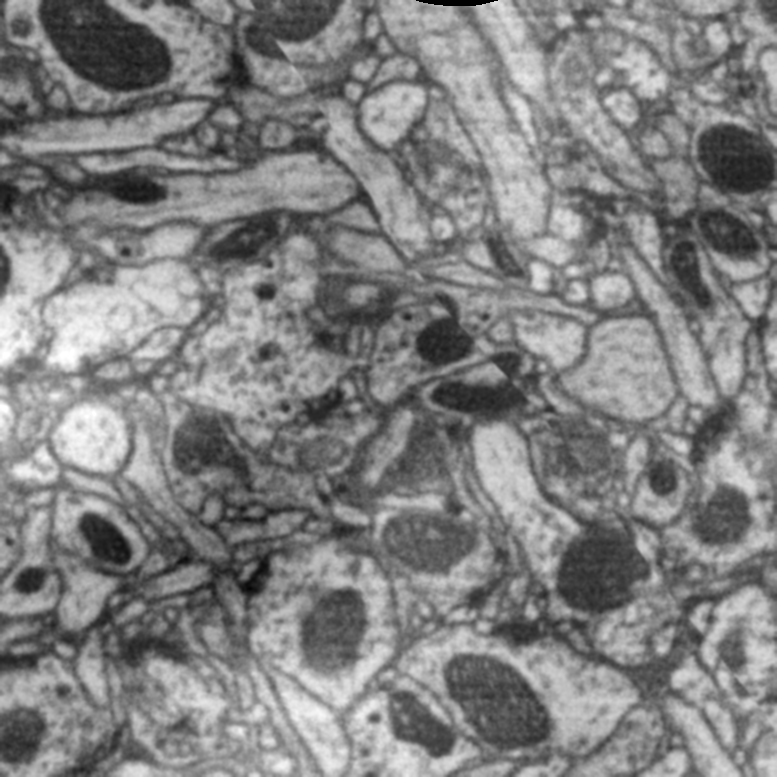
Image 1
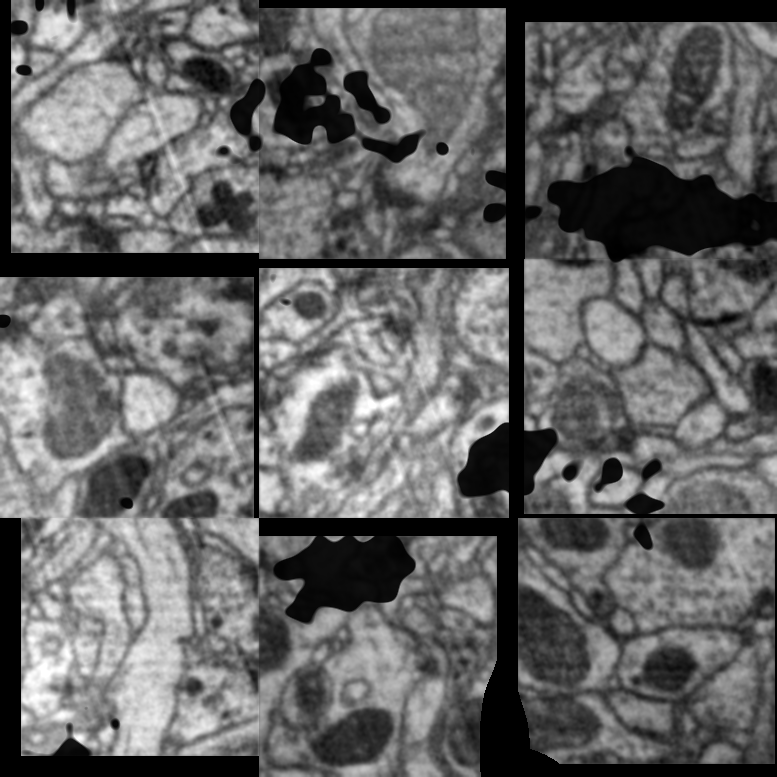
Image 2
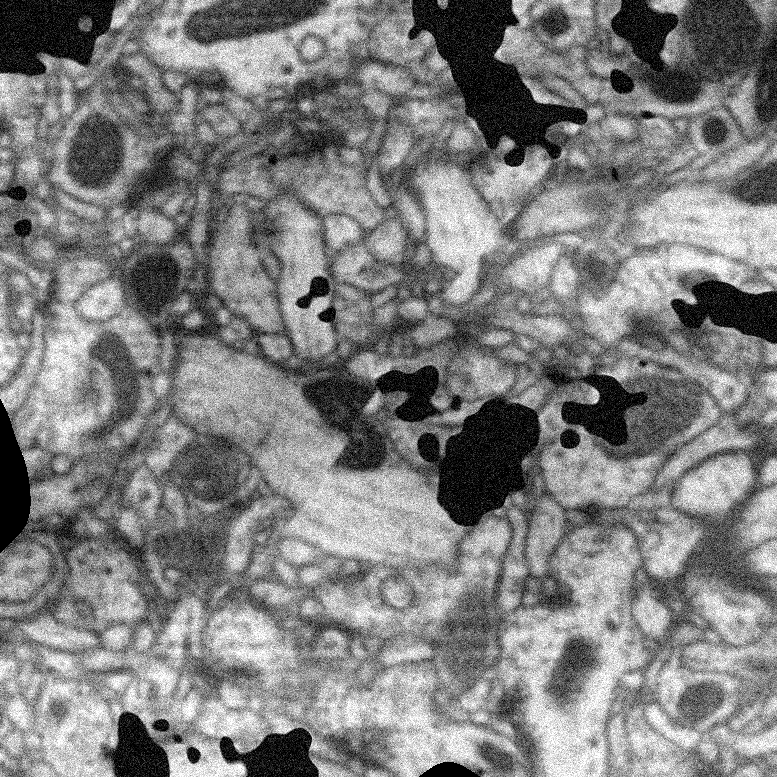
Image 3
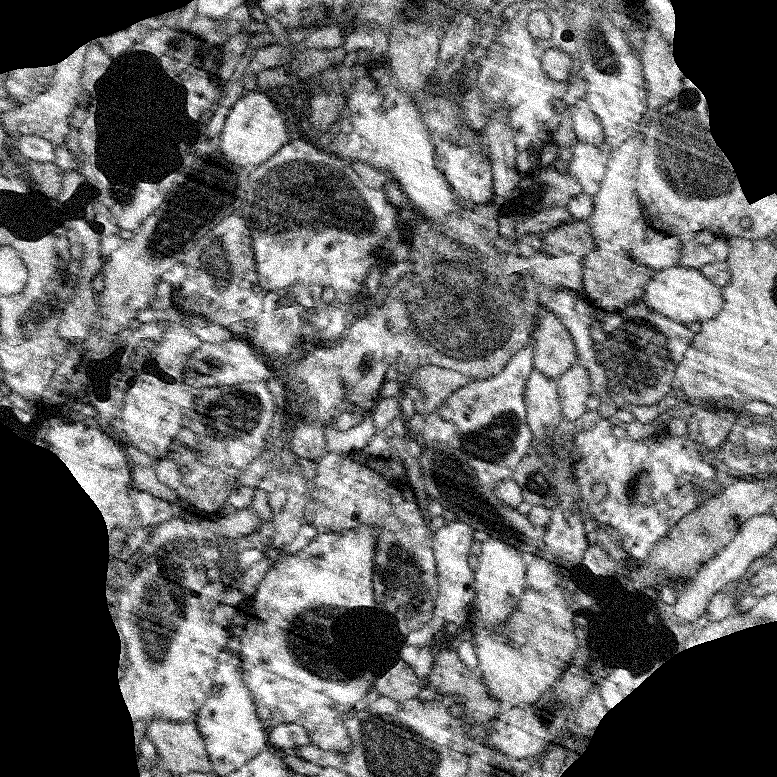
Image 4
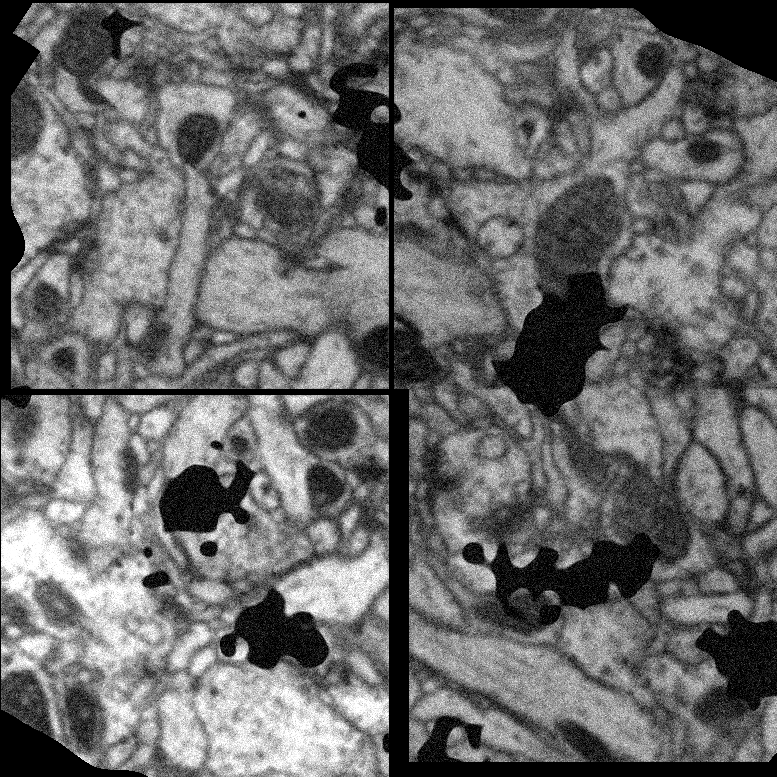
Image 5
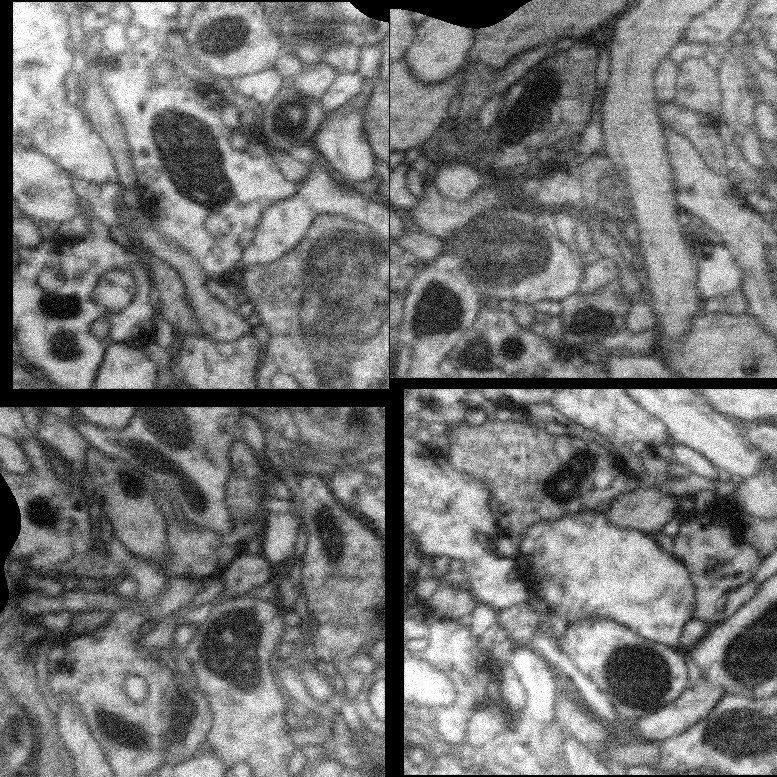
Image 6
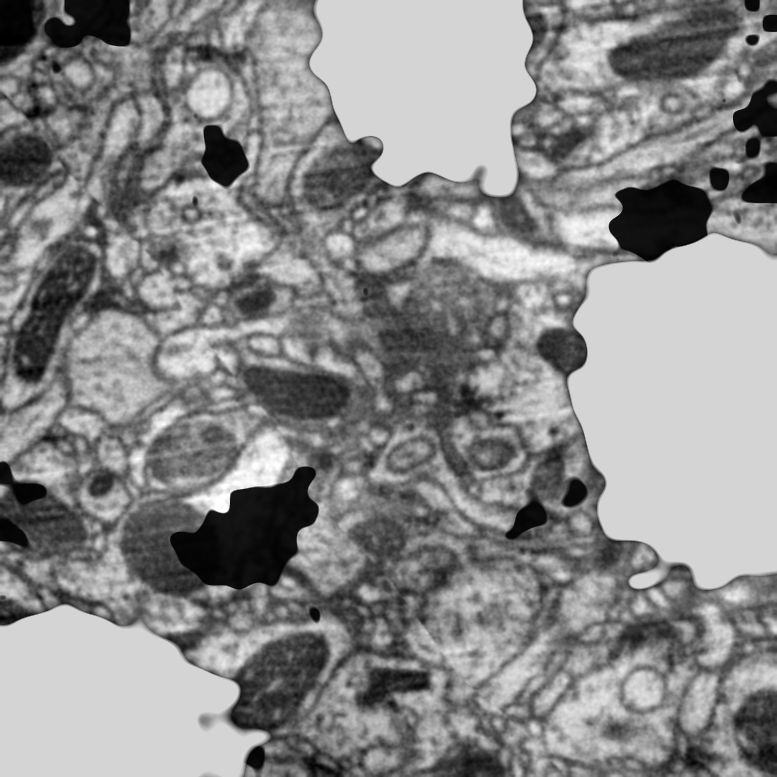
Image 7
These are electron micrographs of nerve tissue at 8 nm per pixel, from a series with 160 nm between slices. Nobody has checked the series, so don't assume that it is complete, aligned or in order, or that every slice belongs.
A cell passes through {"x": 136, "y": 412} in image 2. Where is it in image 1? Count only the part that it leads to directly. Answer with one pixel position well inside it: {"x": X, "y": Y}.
{"x": 96, "y": 437}

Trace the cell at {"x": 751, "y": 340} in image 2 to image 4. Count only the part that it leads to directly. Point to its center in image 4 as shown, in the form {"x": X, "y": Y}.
{"x": 588, "y": 165}

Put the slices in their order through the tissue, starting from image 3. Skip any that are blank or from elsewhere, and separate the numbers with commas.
3, 5, 1, 7, 4, 2, 6

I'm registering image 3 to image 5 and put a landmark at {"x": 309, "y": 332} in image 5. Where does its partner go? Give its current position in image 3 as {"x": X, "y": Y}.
{"x": 274, "y": 376}

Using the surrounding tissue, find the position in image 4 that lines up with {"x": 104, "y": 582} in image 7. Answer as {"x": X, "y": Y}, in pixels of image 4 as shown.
{"x": 323, "y": 717}

